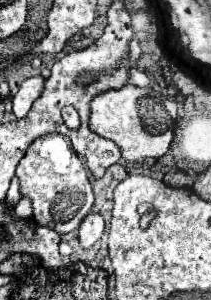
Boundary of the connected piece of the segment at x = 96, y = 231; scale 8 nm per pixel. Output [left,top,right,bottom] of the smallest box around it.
[78,214,104,248]

